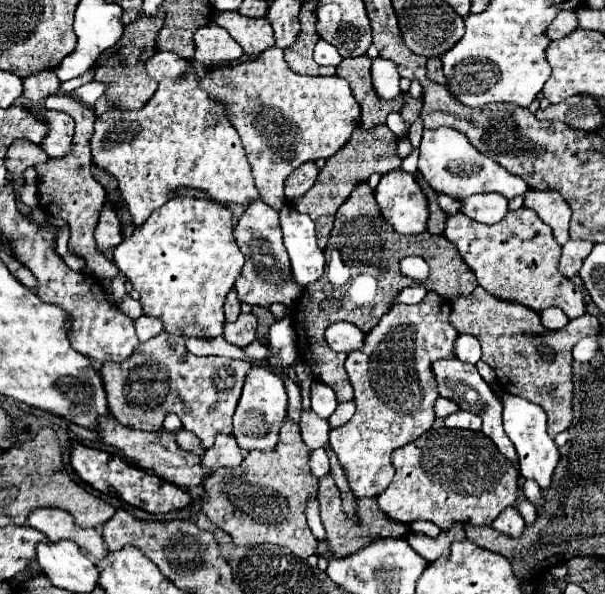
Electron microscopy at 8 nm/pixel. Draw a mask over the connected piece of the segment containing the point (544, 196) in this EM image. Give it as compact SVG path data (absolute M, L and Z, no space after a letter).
M528 189L528 193L524 195L524 205L534 209L538 217L552 227L552 233L560 245L568 241L568 223L572 211L568 209L564 197L556 193L556 189L546 189L546 191Z

